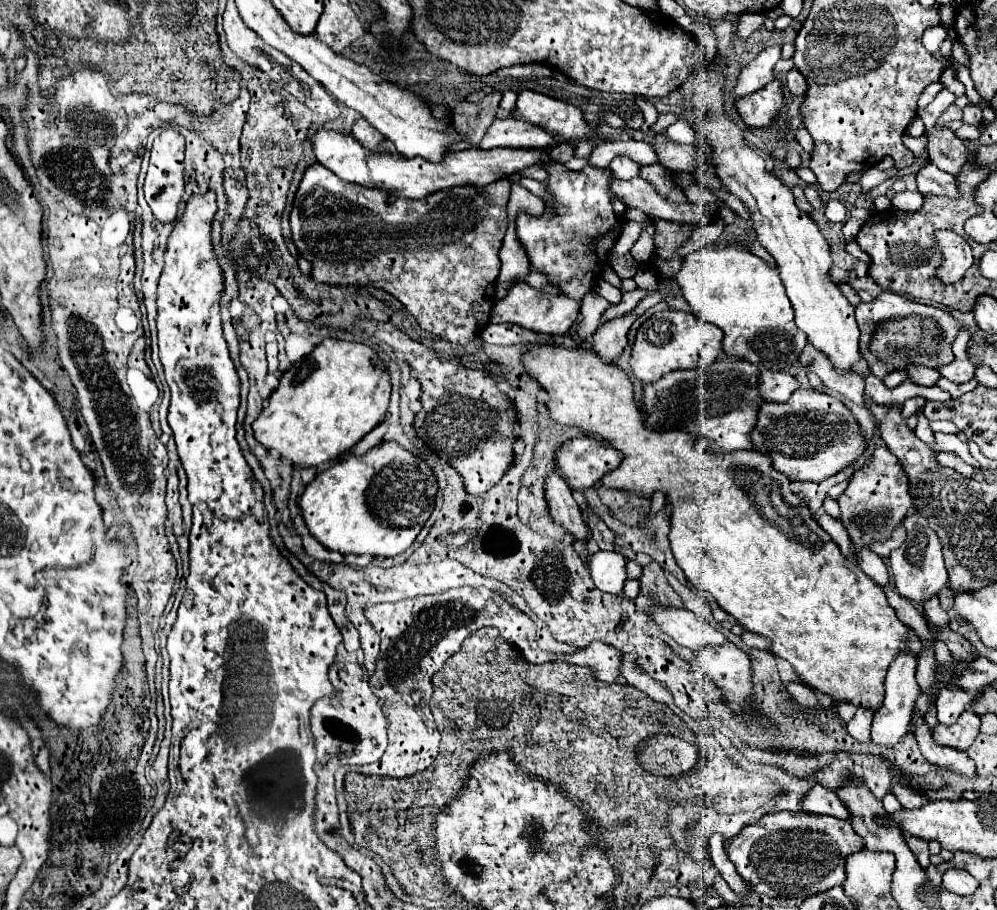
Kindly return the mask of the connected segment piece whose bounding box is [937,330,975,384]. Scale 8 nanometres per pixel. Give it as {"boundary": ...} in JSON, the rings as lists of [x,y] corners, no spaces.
{"boundary":[[[968,330],[959,332],[952,344],[952,351],[955,354],[953,362],[940,366],[937,370],[942,377],[961,384],[974,377],[975,367],[969,362],[966,354],[967,343],[971,338]]]}

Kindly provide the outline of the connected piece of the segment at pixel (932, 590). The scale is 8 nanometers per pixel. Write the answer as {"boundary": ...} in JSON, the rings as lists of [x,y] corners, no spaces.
{"boundary":[[[919,512],[907,514],[903,520],[903,526],[907,530],[907,542],[891,552],[891,578],[895,584],[895,590],[911,600],[911,602],[927,602],[933,596],[939,596],[945,592],[947,586],[947,570],[943,564],[943,554],[941,554],[941,542],[937,534],[927,526],[927,520]]]}

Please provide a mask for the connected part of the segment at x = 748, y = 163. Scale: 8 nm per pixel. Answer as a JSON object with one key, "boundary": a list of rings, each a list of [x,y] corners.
{"boundary":[[[717,56],[715,66],[711,66],[709,70],[693,72],[679,88],[679,92],[695,104],[695,114],[699,116],[697,134],[713,150],[713,162],[719,180],[731,194],[735,194],[749,206],[759,242],[777,260],[781,280],[795,310],[795,324],[799,326],[799,330],[805,332],[807,342],[831,360],[839,376],[857,374],[853,372],[853,366],[859,362],[861,354],[859,328],[853,316],[855,308],[829,278],[829,268],[833,264],[829,244],[819,232],[817,224],[811,220],[811,216],[795,206],[793,194],[787,190],[787,186],[779,178],[765,172],[763,158],[747,146],[747,142],[743,140],[743,132],[727,120],[723,108],[723,76],[719,74],[721,64],[723,60]]]}

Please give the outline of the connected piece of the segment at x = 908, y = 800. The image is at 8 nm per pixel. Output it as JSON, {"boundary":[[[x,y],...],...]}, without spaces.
{"boundary":[[[893,782],[893,786],[891,786],[891,788],[893,788],[893,794],[897,796],[897,800],[901,802],[901,806],[903,806],[903,808],[917,808],[917,806],[923,806],[923,798],[915,796],[915,794],[913,794],[913,790],[911,790],[909,786]]]}

